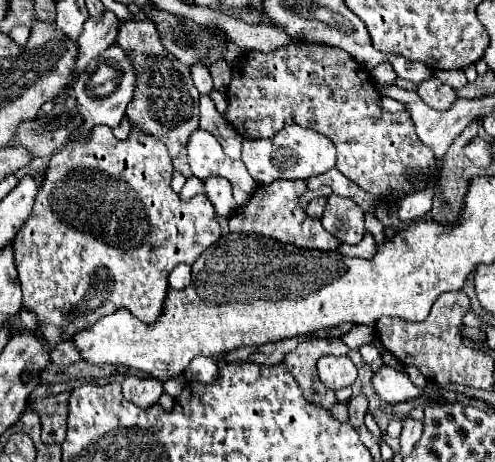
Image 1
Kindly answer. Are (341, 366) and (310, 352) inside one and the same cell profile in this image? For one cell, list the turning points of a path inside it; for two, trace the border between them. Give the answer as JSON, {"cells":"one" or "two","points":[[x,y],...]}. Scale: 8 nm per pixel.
{"cells":"two","points":[[336,392],[332,391],[331,389],[328,389],[324,385],[324,383],[320,381],[317,372],[317,362],[323,356],[326,355],[348,356]]}

